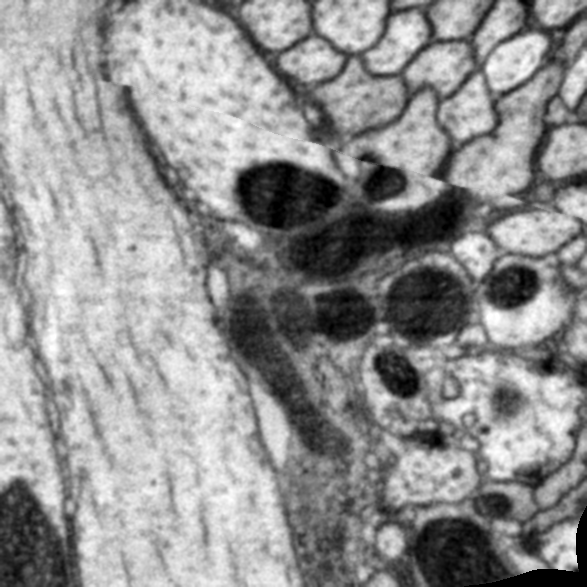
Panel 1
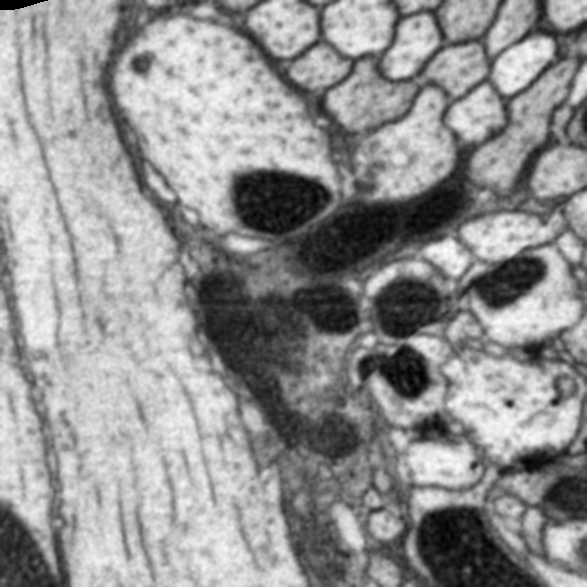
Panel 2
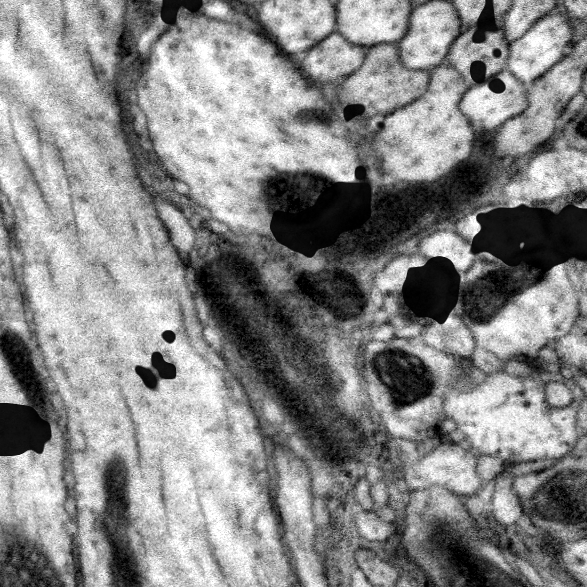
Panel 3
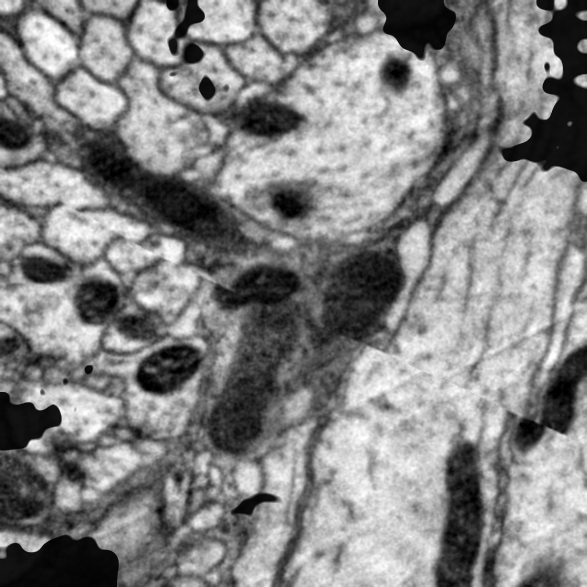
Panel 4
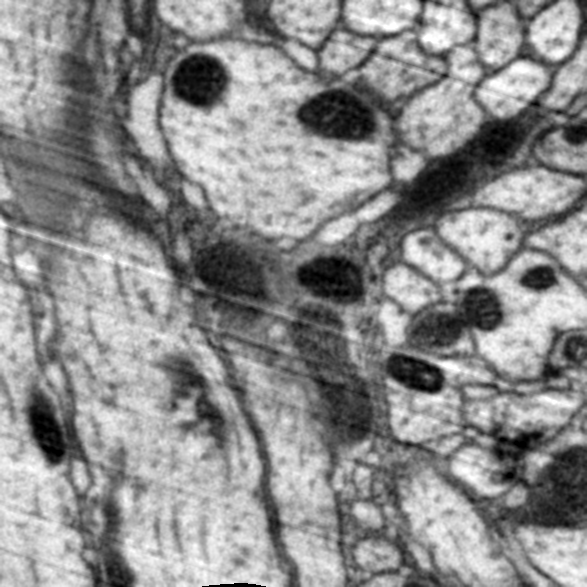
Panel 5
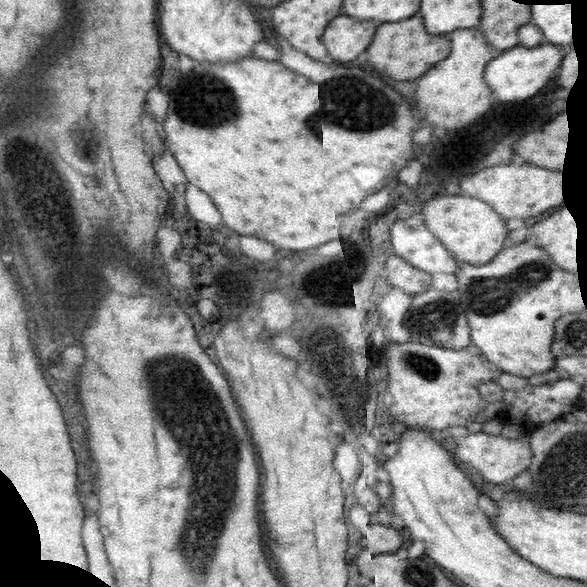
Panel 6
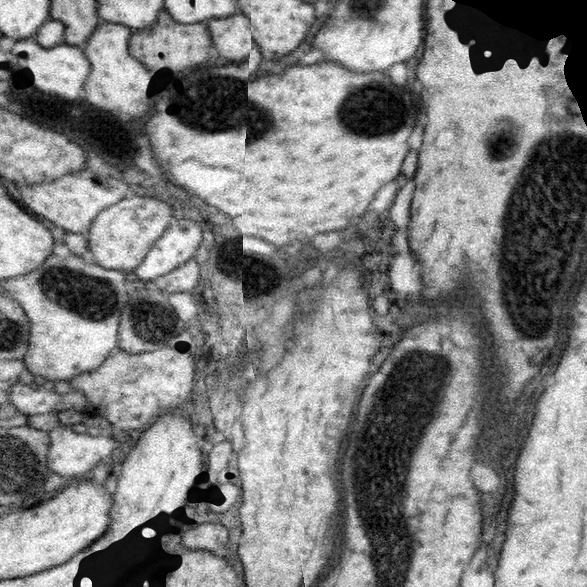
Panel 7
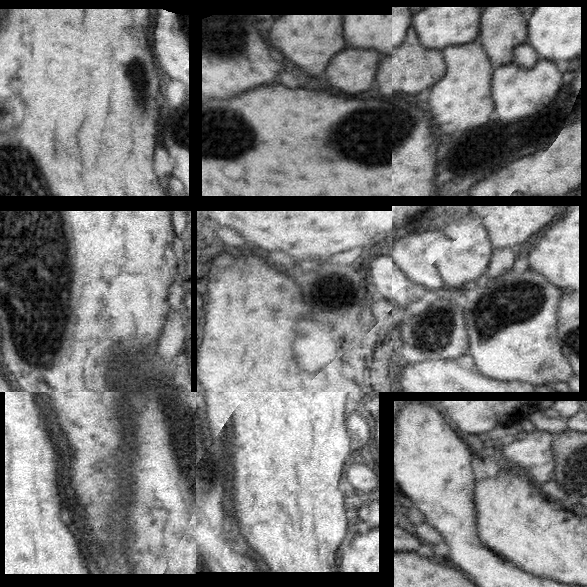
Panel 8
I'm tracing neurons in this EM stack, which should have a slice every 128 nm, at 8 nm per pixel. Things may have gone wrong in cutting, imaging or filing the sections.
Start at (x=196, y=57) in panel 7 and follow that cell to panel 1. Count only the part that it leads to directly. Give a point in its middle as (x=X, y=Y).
(x=356, y=102)

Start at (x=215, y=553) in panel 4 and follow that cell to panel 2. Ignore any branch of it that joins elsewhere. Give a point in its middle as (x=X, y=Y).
(x=389, y=576)

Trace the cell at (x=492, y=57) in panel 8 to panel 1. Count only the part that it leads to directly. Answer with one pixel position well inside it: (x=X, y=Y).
(x=443, y=65)

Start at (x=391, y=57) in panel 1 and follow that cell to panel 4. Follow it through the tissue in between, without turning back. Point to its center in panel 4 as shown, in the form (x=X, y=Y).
(x=153, y=32)

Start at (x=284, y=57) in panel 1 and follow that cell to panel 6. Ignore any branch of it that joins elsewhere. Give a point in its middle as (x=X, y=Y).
(x=345, y=39)

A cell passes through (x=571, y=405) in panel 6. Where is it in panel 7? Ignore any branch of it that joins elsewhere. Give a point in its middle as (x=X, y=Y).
(x=30, y=401)

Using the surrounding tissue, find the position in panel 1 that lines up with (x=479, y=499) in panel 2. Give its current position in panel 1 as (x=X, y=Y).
(x=481, y=508)

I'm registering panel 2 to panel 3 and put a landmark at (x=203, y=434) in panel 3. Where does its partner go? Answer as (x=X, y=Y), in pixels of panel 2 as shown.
(x=195, y=440)

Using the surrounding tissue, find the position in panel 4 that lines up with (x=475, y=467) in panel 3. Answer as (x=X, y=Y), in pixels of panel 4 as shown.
(x=102, y=463)

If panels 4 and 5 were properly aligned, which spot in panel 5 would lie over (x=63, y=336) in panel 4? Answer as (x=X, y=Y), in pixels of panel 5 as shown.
(x=514, y=340)

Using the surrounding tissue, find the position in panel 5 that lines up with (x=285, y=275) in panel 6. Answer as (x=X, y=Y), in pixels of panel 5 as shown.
(x=284, y=264)

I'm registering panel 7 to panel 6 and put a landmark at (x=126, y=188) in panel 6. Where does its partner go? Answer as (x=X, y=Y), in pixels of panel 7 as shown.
(x=462, y=187)

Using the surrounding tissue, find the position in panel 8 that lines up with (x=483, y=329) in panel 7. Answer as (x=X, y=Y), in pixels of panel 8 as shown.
(x=89, y=345)

